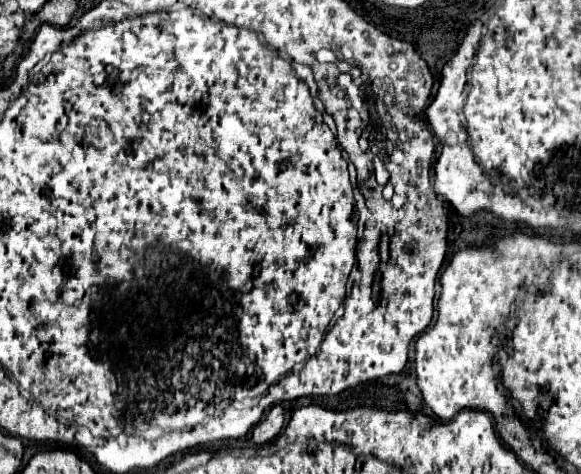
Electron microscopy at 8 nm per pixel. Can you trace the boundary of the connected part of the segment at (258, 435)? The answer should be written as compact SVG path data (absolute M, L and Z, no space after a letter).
M272 406L270 412L266 414L264 422L260 422L260 424L254 428L254 432L252 432L254 444L262 446L262 444L270 442L272 438L276 438L276 436L280 434L282 426L284 426L284 408L282 408L282 406Z

